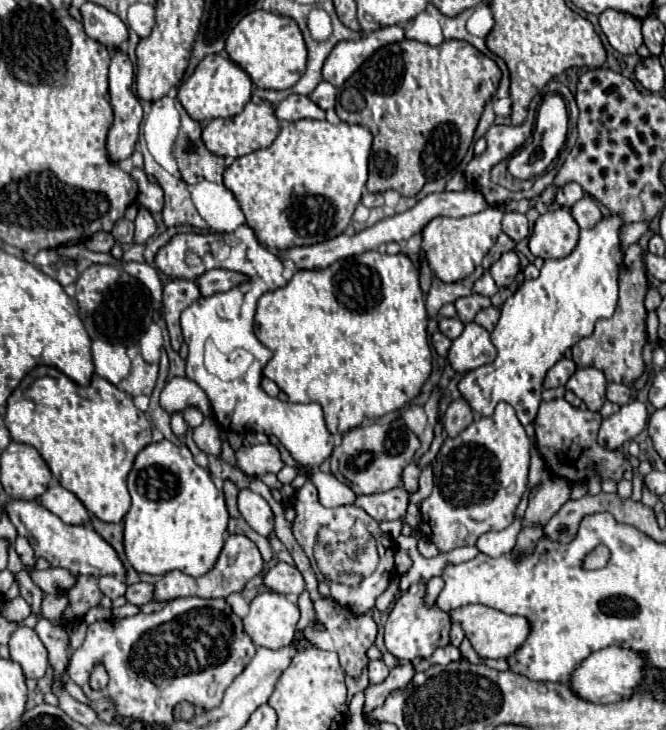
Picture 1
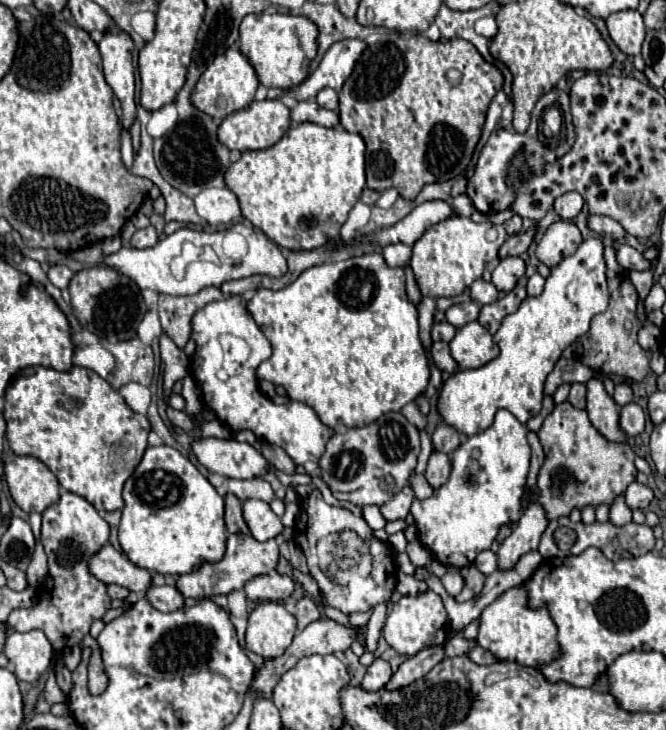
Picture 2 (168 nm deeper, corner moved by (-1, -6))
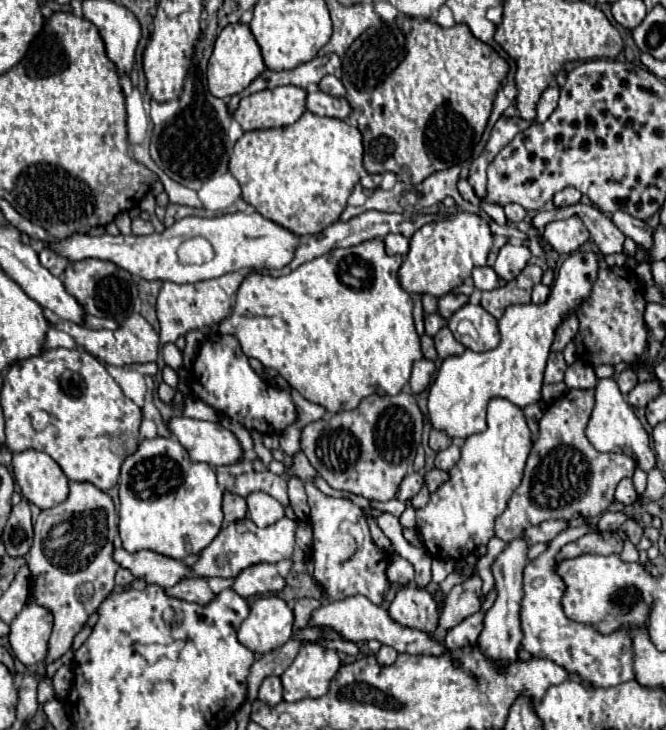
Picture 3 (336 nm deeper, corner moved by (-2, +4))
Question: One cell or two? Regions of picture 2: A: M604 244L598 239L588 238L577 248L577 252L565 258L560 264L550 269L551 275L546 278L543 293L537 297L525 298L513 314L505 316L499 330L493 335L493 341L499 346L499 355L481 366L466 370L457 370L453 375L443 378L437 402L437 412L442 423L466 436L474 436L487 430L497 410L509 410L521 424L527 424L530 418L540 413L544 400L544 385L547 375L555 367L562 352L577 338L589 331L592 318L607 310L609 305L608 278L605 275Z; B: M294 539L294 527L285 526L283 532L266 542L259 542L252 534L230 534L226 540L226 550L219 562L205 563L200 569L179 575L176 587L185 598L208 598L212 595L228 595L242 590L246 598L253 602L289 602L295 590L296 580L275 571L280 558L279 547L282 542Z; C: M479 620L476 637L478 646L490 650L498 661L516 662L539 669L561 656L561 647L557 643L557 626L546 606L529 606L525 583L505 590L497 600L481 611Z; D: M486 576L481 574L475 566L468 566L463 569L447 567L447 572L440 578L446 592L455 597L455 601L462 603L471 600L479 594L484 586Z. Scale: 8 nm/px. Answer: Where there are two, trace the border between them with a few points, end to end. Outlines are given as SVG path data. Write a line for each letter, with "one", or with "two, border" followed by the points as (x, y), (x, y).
A: one
B: two, border (274, 571), (271, 570), (267, 573), (255, 575), (243, 586), (244, 588)
C: one
D: two, border (462, 569), (461, 574), (464, 577), (464, 585), (454, 596)

